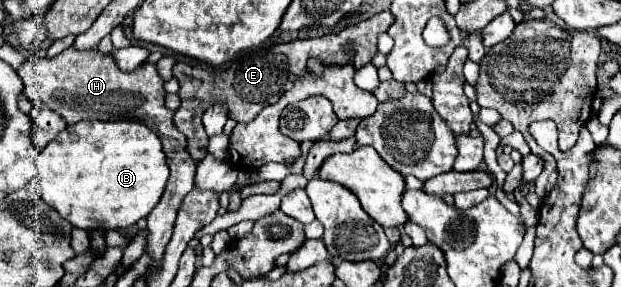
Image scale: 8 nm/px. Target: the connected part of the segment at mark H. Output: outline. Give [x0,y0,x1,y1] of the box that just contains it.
[17,47,195,271]

